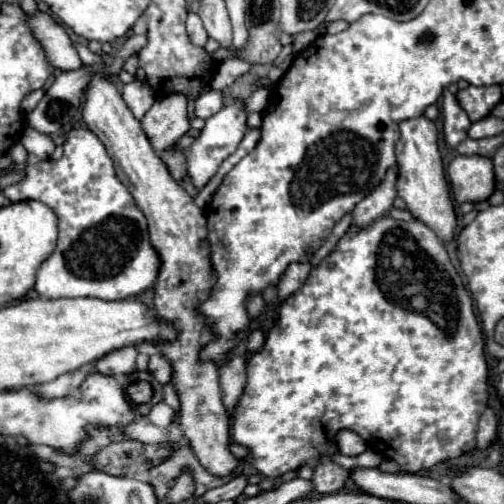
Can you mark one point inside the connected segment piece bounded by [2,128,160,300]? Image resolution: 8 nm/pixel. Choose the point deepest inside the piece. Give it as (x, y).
(103, 251)

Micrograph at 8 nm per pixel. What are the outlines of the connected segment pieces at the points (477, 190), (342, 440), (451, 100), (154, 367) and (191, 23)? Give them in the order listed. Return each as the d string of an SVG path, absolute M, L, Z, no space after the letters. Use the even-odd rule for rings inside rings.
M454 156L448 166L448 178L458 202L488 200L494 192L494 168L490 158Z
M342 430L338 434L338 450L346 456L356 456L367 449L367 443L352 430Z
M454 94L444 96L442 104L442 118L444 118L444 138L450 148L456 148L462 140L468 138L468 128L470 128L470 118L468 114L460 108L458 100Z
M154 354L150 356L150 364L148 364L148 372L154 376L154 380L158 380L160 384L168 384L172 378L172 366L168 364L168 360L162 354Z
M190 12L190 14L188 14L186 28L188 28L188 36L190 36L192 44L198 44L198 46L204 46L204 44L206 44L208 34L206 34L206 30L204 30L202 20L200 20L200 16L198 16L198 14L194 14L194 12Z

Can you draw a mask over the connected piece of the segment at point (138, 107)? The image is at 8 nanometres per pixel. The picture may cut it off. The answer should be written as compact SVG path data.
M132 82L132 84L124 84L122 86L122 98L126 102L126 106L132 110L132 114L142 120L142 116L150 110L150 106L156 100L154 90L144 84L144 82Z

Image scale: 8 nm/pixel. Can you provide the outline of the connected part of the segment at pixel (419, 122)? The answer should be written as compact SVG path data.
M426 116L400 122L400 140L396 144L398 160L398 196L406 202L410 214L430 226L438 238L448 244L454 240L456 232L456 210L450 198L448 182L444 176L442 158L436 146L436 126Z

